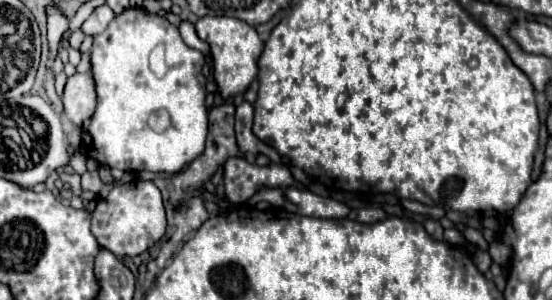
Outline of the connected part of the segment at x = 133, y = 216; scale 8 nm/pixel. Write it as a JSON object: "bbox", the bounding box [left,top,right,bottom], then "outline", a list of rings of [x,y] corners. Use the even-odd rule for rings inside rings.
{"bbox":[92,181,166,257],"outline":[[[130,181],[118,187],[98,201],[92,213],[92,235],[100,247],[112,251],[118,257],[140,255],[152,247],[166,231],[166,213],[162,205],[162,195],[152,181]]]}

